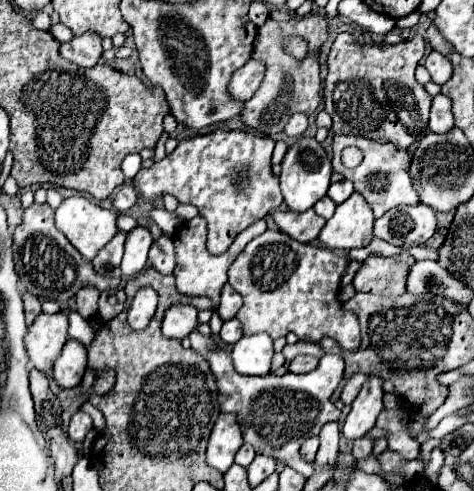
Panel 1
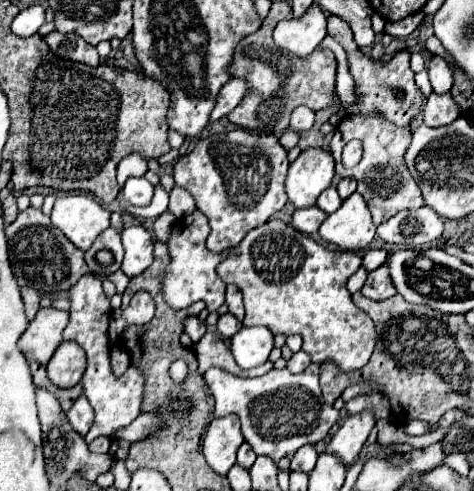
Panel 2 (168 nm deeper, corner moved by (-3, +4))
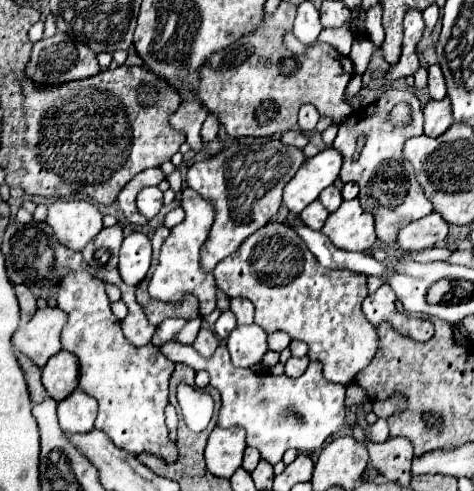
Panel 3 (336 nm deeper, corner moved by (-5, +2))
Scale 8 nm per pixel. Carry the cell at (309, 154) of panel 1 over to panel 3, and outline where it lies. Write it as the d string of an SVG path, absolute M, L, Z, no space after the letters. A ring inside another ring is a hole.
M328 148L312 158L306 158L300 170L284 188L284 204L292 214L300 214L312 204L324 188L328 188L340 174L342 156L338 150Z

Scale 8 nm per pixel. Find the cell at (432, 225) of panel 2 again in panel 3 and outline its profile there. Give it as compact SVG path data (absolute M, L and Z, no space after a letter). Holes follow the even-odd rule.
M430 212L422 220L414 220L406 228L402 228L398 232L396 242L402 250L414 252L432 248L434 244L442 242L446 234L448 234L448 222L438 212Z

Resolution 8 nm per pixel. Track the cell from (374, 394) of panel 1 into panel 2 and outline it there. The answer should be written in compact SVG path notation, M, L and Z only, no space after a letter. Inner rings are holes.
M360 412L360 414L346 418L346 422L334 432L330 442L326 444L324 452L340 458L340 462L344 466L354 464L358 460L358 454L360 454L364 442L368 440L368 434L374 424L376 424L376 420L370 412Z

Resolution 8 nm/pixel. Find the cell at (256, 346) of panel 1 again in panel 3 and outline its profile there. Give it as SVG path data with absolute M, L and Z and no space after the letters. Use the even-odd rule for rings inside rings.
M258 324L236 326L228 336L226 346L230 350L232 362L238 368L252 368L254 364L260 364L268 352L266 332Z

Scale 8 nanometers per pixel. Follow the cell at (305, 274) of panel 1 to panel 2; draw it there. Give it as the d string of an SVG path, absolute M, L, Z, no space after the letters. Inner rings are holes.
M268 220L264 226L250 230L246 238L232 248L228 258L224 258L216 272L222 280L236 284L244 294L246 306L246 326L266 326L272 334L300 334L304 344L302 350L310 354L312 362L322 364L332 360L340 370L360 370L368 364L376 346L376 326L368 314L354 306L350 292L346 288L348 278L360 268L362 260L356 252L332 252L310 236L294 230L282 220Z

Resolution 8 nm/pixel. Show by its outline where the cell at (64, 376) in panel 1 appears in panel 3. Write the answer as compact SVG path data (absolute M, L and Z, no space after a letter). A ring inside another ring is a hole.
M60 350L54 354L48 364L42 368L42 384L54 400L64 400L78 388L78 358L72 356L72 352Z

